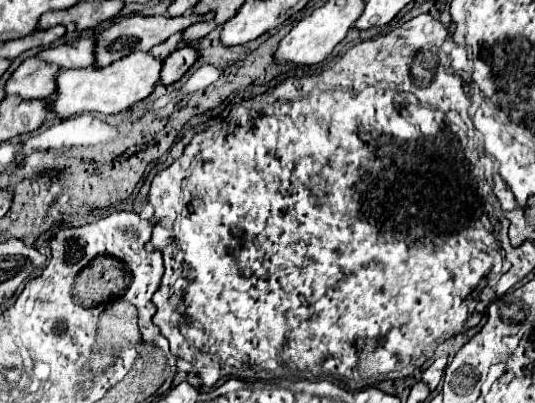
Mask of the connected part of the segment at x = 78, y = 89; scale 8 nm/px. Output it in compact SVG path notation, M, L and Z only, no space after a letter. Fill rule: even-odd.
M132 51L120 61L114 61L108 67L90 67L90 69L62 69L58 75L58 91L50 103L50 111L62 119L90 111L104 115L124 115L130 109L154 93L156 83L160 81L162 61L152 57L146 51Z

